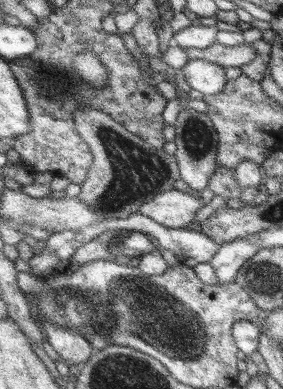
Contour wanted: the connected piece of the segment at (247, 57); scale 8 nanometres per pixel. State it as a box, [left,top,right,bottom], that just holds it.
[182,42,256,68]

